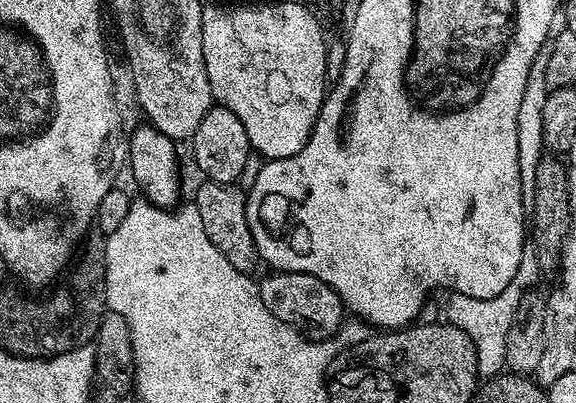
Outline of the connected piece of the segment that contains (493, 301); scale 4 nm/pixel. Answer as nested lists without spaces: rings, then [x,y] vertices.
[[[524,256],[517,276],[511,281],[509,288],[505,288],[505,292],[501,292],[501,296],[474,298],[457,293],[450,295],[451,303],[447,306],[446,321],[450,325],[461,328],[461,332],[465,332],[473,340],[475,363],[480,375],[494,376],[504,373],[507,365],[505,344],[509,336],[509,328],[513,324],[513,316],[517,312],[520,302],[523,301],[525,291],[536,285],[535,277],[540,277],[540,274],[539,263],[535,261],[534,257]]]

